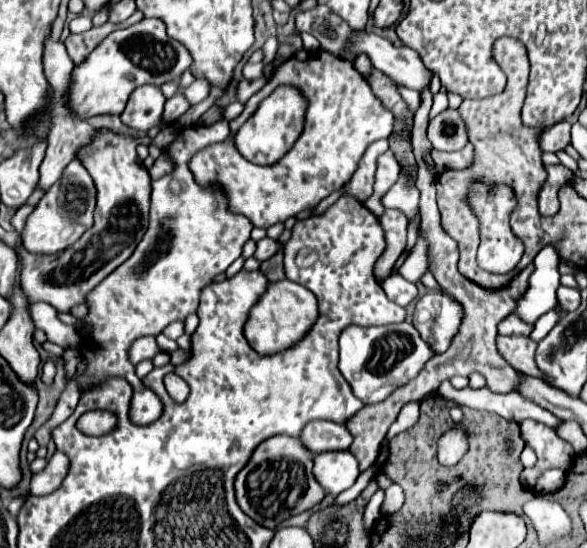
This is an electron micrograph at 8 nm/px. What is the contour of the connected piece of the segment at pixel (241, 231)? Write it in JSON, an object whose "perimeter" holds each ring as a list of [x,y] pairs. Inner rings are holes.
{"perimeter":[[[214,122],[210,126],[196,124],[196,126],[190,126],[190,128],[184,128],[178,132],[176,140],[166,148],[166,152],[174,158],[174,164],[176,164],[174,170],[170,174],[162,176],[160,180],[152,182],[150,226],[148,226],[142,242],[134,250],[134,256],[130,256],[124,264],[120,264],[110,276],[106,276],[106,280],[102,280],[102,284],[98,284],[98,288],[94,288],[94,292],[90,292],[90,296],[86,296],[88,314],[80,320],[80,326],[76,326],[80,344],[86,348],[86,354],[84,354],[86,370],[76,378],[78,390],[80,392],[86,392],[88,388],[92,390],[96,384],[102,384],[106,378],[124,378],[133,390],[129,417],[138,426],[156,422],[162,416],[164,406],[162,406],[160,398],[150,388],[146,388],[142,384],[142,380],[134,374],[134,364],[130,362],[130,356],[128,356],[132,342],[136,338],[148,336],[148,334],[158,336],[170,322],[184,320],[188,314],[196,312],[198,300],[200,300],[200,290],[204,286],[212,284],[212,280],[220,272],[226,272],[226,268],[242,254],[242,246],[250,238],[252,222],[242,214],[230,212],[230,204],[228,204],[228,196],[226,196],[224,188],[200,186],[194,180],[194,174],[188,166],[188,162],[192,160],[192,156],[196,152],[204,150],[208,144],[226,140],[228,134],[230,134],[228,122]],[[170,182],[182,182],[184,188],[180,192],[174,192]]]}

